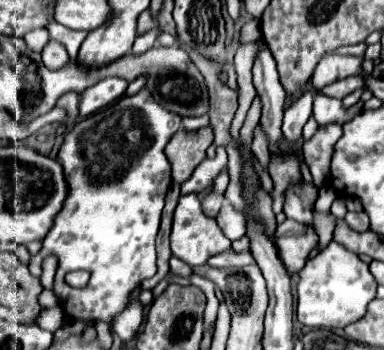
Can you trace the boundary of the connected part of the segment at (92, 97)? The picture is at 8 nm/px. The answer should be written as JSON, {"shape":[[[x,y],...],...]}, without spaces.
{"shape":[[[106,77],[104,81],[98,81],[94,87],[88,87],[86,91],[82,91],[80,93],[80,119],[120,99],[126,87],[128,87],[128,81],[120,77]]]}

